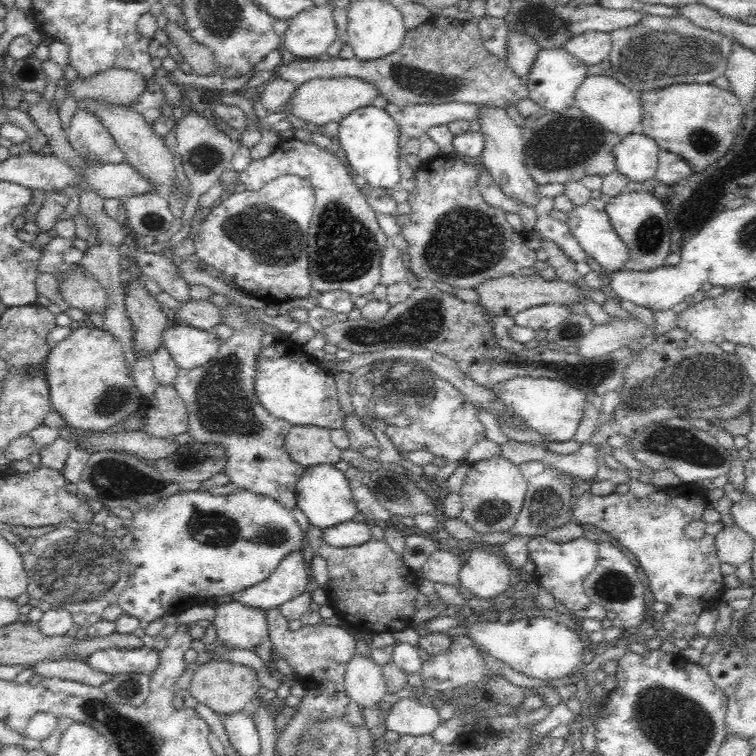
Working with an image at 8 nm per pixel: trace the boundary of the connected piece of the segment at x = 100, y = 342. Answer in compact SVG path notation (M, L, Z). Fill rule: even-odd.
M89 325L74 329L67 338L55 344L49 354L46 370L52 407L66 419L70 427L75 429L108 431L115 425L121 424L122 420L131 416L140 407L142 395L136 389L130 369L126 367L122 345L119 340L102 328Z

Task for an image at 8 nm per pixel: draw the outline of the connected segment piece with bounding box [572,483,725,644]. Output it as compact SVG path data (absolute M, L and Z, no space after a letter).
M682 483L672 489L656 489L644 497L637 497L630 491L606 496L584 491L574 497L573 522L600 528L636 556L649 578L655 600L671 606L670 612L663 617L663 629L669 639L677 639L682 644L697 635L694 624L700 612L713 609L724 590L716 536L725 525L721 520L707 524L706 534L700 540L689 540L684 535L684 526L701 519L708 508L706 496L707 491L696 483Z

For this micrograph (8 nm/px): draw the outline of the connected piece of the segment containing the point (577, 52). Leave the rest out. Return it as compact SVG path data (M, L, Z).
M588 30L571 36L562 48L588 66L609 59L611 44L611 33Z

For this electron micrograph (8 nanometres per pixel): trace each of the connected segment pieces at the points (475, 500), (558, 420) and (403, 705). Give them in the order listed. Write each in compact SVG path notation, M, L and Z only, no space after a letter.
M505 457L482 460L472 465L465 484L459 491L463 502L460 518L480 534L512 530L528 492L528 484L522 477L519 466Z
M516 377L506 381L502 383L497 397L529 431L541 435L545 442L566 442L573 439L587 402L587 397L573 385L542 377Z
M414 696L392 704L385 719L389 730L410 736L432 734L442 722L436 706L421 703Z

